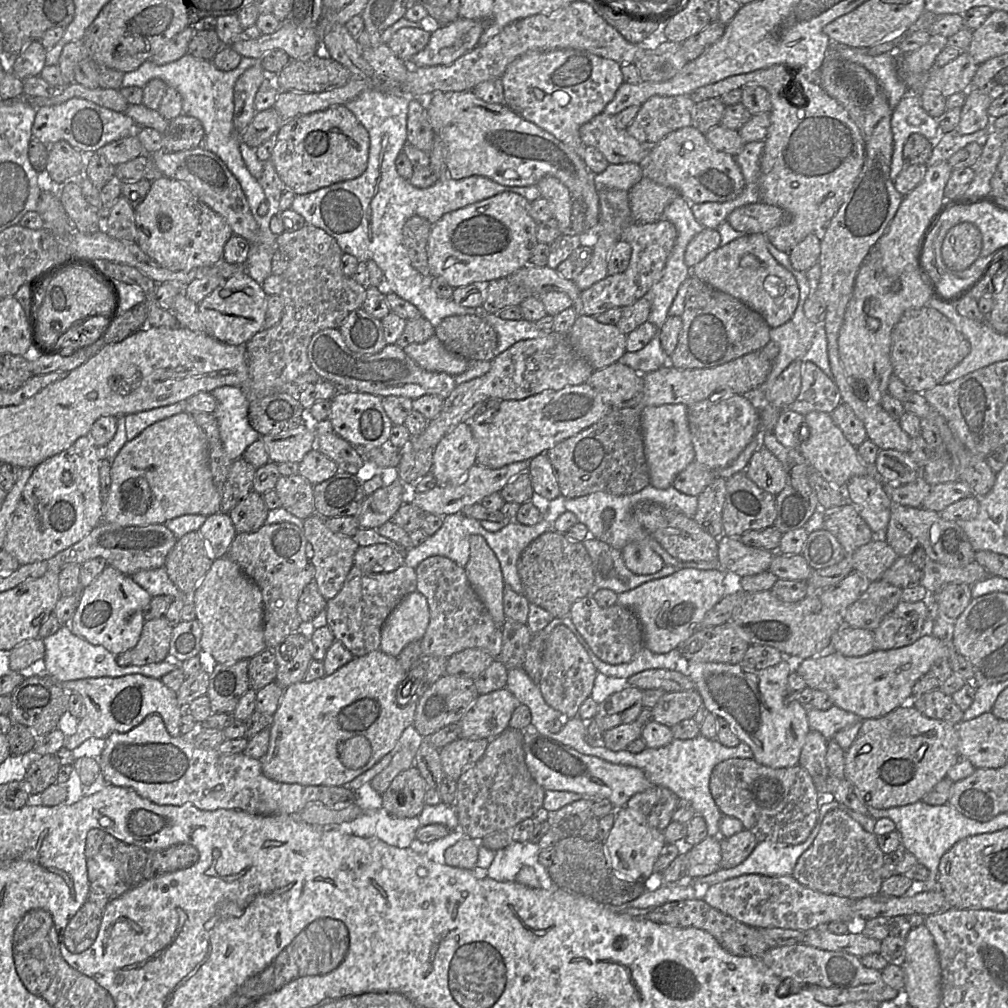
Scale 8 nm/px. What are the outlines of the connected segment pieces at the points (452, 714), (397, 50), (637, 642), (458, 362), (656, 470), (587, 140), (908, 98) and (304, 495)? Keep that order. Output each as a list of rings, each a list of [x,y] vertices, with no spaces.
[[[445,674],[419,698],[413,726],[423,737],[458,722],[479,693],[474,679]]]
[[[405,27],[396,31],[387,43],[392,52],[402,61],[408,61],[428,44],[432,31],[421,27]]]
[[[593,592],[577,600],[569,616],[595,655],[606,663],[627,663],[644,647],[643,629],[636,613],[617,603],[601,607],[594,599]]]
[[[436,335],[424,343],[412,343],[402,348],[421,368],[456,376],[465,372],[470,361],[447,350]]]
[[[680,403],[641,407],[644,453],[649,469],[650,484],[658,489],[671,486],[675,477],[695,460],[687,410],[688,407]]]
[[[599,114],[579,129],[583,144],[598,149],[610,164],[639,164],[652,147],[643,147],[626,129],[618,129],[615,116]]]
[[[908,90],[893,109],[891,131],[893,134],[893,153],[890,178],[893,182],[905,167],[903,149],[910,135],[923,135],[933,148],[940,143],[943,135],[938,120],[931,117],[923,109],[919,93],[909,93]]]
[[[299,474],[281,476],[274,490],[281,506],[302,521],[315,514],[313,484]]]

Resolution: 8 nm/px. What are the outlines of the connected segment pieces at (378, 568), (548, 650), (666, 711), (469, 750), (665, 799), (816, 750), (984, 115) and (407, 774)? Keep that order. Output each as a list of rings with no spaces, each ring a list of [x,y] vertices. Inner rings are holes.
[[[385,544],[359,546],[354,554],[354,566],[366,572],[392,572],[404,565],[406,550]]]
[[[565,625],[556,626],[545,640],[541,658],[539,688],[545,701],[568,718],[578,716],[581,704],[591,696],[598,670],[573,632]]]
[[[696,690],[665,692],[652,708],[653,719],[671,728],[685,719],[694,718],[702,705],[702,697]]]
[[[458,738],[439,749],[444,774],[457,781],[469,766],[484,755],[489,740]]]
[[[654,785],[634,794],[625,806],[637,812],[649,826],[663,831],[672,821],[679,801],[680,798],[670,789]]]
[[[811,729],[800,754],[799,764],[810,774],[817,791],[829,775],[826,763],[827,741],[820,732]]]
[[[967,90],[956,131],[960,134],[972,134],[987,128],[992,120],[988,115],[988,107],[992,101],[993,99],[982,91]]]
[[[413,765],[398,774],[381,794],[382,807],[397,818],[417,817],[425,806],[427,789],[425,779]]]

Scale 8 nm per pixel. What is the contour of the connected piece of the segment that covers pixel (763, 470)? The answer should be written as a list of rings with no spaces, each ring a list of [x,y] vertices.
[[[764,446],[754,452],[745,473],[759,488],[774,495],[780,493],[787,482],[783,464]]]

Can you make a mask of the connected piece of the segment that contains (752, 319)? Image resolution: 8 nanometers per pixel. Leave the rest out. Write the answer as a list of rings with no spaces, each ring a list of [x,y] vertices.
[[[690,274],[682,315],[682,329],[670,364],[678,369],[714,368],[748,353],[760,351],[771,339],[766,320],[739,299]]]

